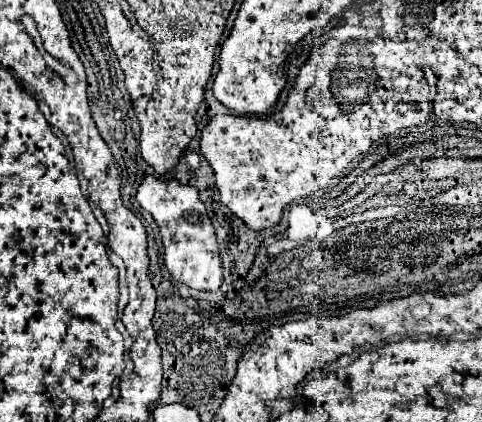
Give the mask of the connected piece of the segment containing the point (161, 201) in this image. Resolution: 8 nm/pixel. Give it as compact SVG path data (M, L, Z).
M146 176L136 194L138 204L152 214L164 244L164 262L174 280L194 290L218 290L222 284L222 262L214 236L214 226L198 198L198 190L178 180Z

